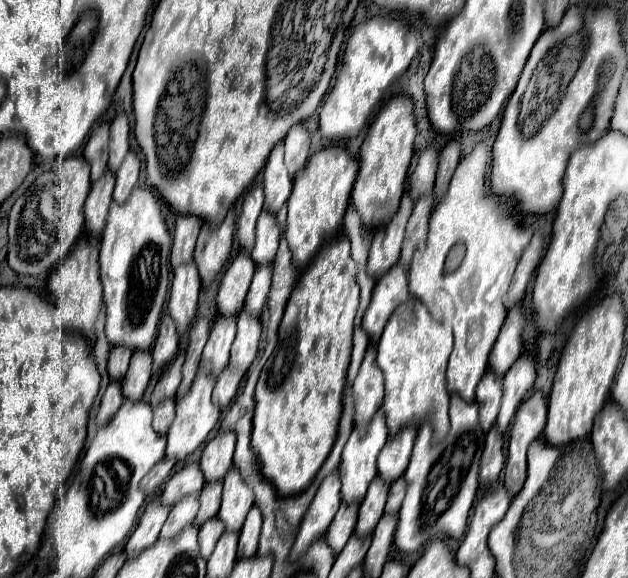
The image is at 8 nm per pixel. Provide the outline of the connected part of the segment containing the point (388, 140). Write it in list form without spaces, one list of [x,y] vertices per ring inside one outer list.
[[[396,95],[378,111],[360,147],[360,171],[352,189],[352,205],[362,217],[366,229],[378,229],[386,225],[394,217],[394,211],[398,211],[406,173],[414,153],[414,137],[416,119],[412,99],[406,95]]]

